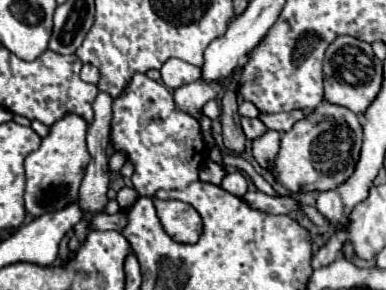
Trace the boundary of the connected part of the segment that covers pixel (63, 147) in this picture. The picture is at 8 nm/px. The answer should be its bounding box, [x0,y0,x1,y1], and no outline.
[25,114,91,216]

